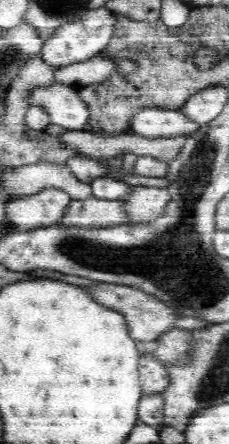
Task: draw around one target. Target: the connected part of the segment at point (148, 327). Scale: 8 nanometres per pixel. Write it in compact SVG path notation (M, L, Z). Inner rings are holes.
M101 282L98 285L84 287L83 291L90 293L90 296L93 296L93 300L97 300L97 303L125 316L125 325L129 328L129 335L137 343L156 340L161 334L169 331L171 325L180 318L179 314L173 311L173 308L169 308L169 305L164 304L155 296L150 296L129 286Z

